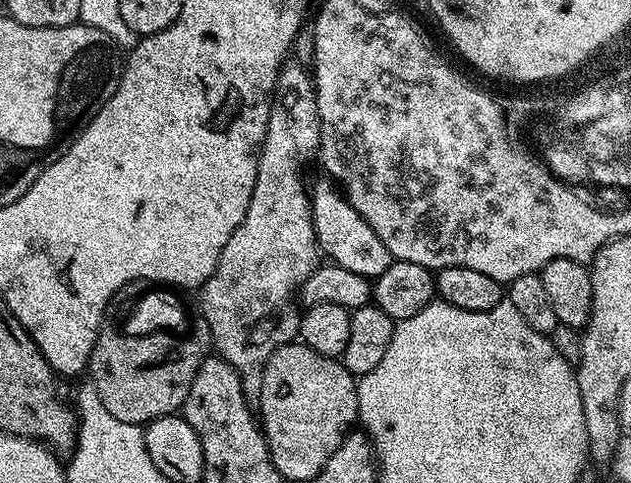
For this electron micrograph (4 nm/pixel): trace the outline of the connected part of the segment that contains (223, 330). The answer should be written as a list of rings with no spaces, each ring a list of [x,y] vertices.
[[[286,60],[277,73],[247,215],[243,215],[243,223],[227,239],[215,271],[199,289],[201,314],[213,336],[212,348],[216,356],[235,367],[251,407],[260,402],[263,371],[271,355],[298,336],[299,309],[295,298],[307,275],[315,272],[319,264],[317,229],[313,225],[307,181],[305,185],[301,178],[301,165],[318,156],[321,120],[313,74],[293,60]]]

